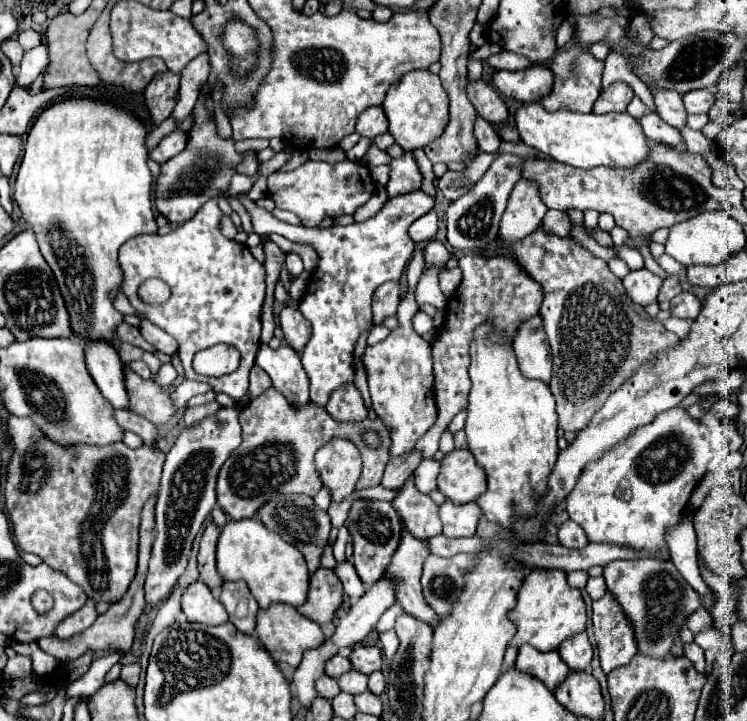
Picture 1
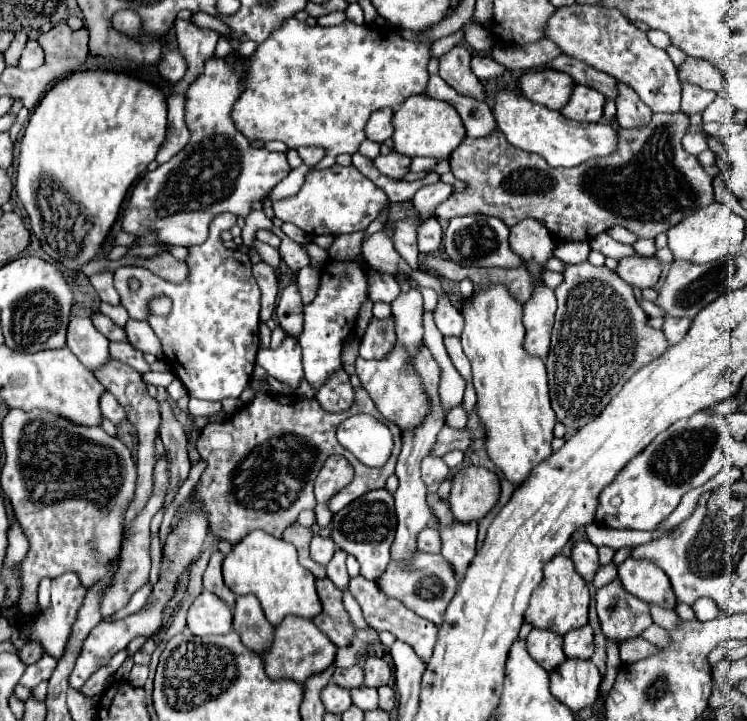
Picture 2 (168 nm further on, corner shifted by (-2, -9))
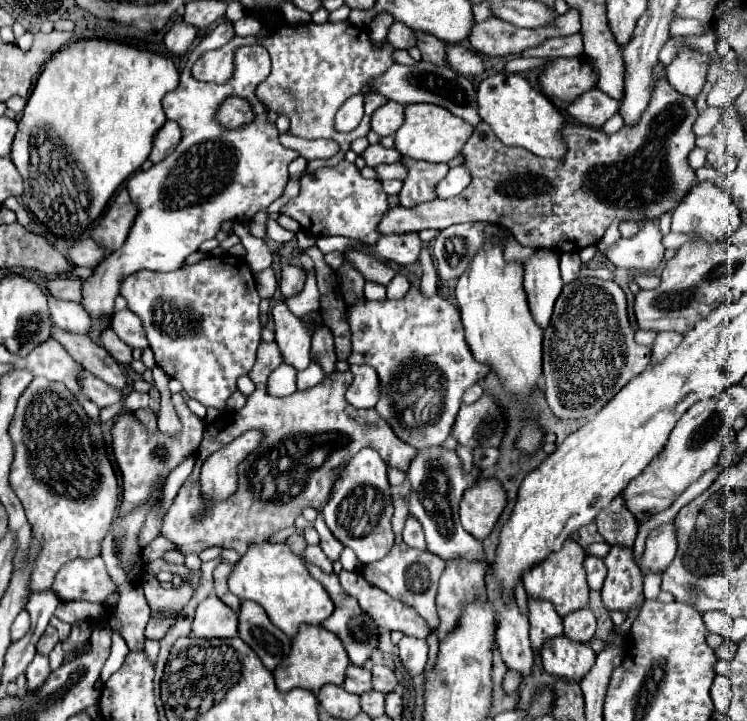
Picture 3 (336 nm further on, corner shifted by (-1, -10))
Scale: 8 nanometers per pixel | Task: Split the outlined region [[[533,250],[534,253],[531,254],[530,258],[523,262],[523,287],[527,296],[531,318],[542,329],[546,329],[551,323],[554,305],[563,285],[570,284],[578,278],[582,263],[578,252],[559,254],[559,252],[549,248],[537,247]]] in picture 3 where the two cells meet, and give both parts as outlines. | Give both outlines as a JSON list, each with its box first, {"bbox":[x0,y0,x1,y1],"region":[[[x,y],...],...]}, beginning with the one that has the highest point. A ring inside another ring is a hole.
[{"bbox":[523,247,563,329],"region":[[[537,247],[533,248],[533,250],[534,253],[531,254],[530,258],[523,262],[523,287],[527,296],[531,318],[542,329],[546,329],[551,323],[554,305],[563,287],[558,266],[559,252],[549,248]]]},{"bbox":[558,252,582,285],"region":[[[564,252],[559,254],[558,266],[563,285],[570,284],[570,282],[574,282],[574,280],[578,278],[580,275],[580,268],[582,267],[581,264],[582,263],[578,252]]]}]

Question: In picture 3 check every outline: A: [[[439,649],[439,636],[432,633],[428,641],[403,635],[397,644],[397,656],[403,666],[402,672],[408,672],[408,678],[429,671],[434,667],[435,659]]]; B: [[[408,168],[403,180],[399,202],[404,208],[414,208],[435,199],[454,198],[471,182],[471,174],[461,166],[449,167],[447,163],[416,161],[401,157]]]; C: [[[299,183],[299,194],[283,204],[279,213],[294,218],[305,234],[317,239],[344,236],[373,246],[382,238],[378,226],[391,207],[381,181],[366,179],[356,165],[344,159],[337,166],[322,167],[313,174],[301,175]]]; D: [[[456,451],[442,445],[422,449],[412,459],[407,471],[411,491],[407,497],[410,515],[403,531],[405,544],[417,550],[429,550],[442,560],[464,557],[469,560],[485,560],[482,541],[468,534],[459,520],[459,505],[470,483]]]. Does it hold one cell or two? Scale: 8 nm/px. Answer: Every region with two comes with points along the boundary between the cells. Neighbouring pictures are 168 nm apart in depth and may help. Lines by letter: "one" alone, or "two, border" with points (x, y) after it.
A: two, border (427, 641), (428, 656), (425, 670)
B: two, border (449, 167), (445, 176), (433, 190), (437, 198)
C: one
D: two, border (410, 515), (422, 526), (427, 549)

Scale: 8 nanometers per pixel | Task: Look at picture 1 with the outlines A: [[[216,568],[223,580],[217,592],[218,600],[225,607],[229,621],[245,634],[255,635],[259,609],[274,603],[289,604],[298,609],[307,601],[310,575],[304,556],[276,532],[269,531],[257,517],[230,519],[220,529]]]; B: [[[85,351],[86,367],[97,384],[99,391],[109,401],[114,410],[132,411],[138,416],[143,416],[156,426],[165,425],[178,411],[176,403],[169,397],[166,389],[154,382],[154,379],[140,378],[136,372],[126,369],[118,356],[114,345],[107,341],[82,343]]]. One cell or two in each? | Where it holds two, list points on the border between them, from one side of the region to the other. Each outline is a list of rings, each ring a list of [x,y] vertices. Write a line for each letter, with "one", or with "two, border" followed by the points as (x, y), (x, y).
A: two, border (223, 581), (242, 580), (260, 608)
B: two, border (126, 369), (124, 371), (124, 383), (128, 393), (128, 407), (130, 410)

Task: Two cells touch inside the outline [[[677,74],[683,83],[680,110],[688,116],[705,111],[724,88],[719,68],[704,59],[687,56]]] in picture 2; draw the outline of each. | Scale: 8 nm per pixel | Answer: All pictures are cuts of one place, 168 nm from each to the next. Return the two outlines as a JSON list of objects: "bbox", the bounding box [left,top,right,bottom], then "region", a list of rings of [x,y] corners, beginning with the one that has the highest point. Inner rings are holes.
[{"bbox":[677,56,724,94],"region":[[[687,56],[684,63],[677,68],[677,74],[680,82],[698,85],[716,94],[724,88],[719,68],[704,59]]]},{"bbox":[680,83,715,116],"region":[[[683,83],[680,110],[688,116],[705,111],[715,97],[714,91],[705,90],[695,84]]]}]

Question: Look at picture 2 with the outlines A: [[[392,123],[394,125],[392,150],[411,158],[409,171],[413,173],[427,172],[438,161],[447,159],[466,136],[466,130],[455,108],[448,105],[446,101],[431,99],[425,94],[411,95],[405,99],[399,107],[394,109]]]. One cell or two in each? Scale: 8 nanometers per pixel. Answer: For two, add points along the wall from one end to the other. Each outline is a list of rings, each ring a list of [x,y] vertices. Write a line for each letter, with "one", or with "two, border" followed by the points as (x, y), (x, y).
A: two, border (411, 158), (428, 156), (438, 160)

